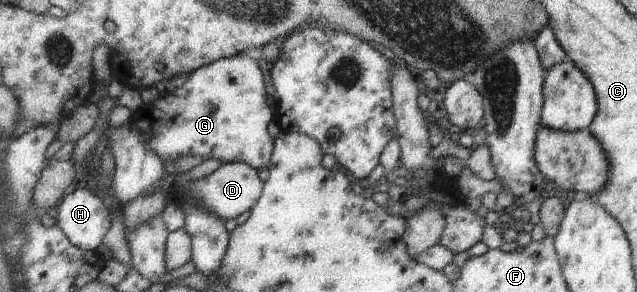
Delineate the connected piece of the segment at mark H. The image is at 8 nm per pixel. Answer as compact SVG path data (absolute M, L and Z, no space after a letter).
M84 187L71 191L58 206L57 225L81 249L97 251L111 229L112 220L106 203Z

